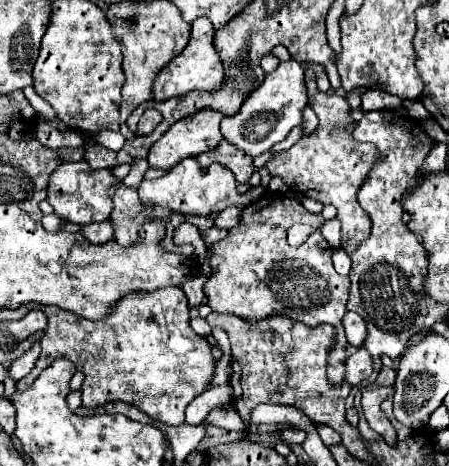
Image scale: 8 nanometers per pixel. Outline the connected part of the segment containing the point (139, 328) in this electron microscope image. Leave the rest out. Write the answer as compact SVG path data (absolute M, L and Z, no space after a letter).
M163 287L161 291L153 291L153 295L127 295L121 299L121 303L117 303L117 307L113 307L113 315L103 321L89 321L57 307L41 305L39 309L49 317L49 325L41 339L41 357L35 363L35 369L25 379L17 381L19 391L29 389L47 365L59 357L65 357L77 363L77 369L85 373L81 397L85 407L101 407L109 401L125 401L133 407L139 407L151 419L169 425L181 425L185 421L187 405L211 385L217 361L211 353L211 343L191 329L187 297L179 287Z

